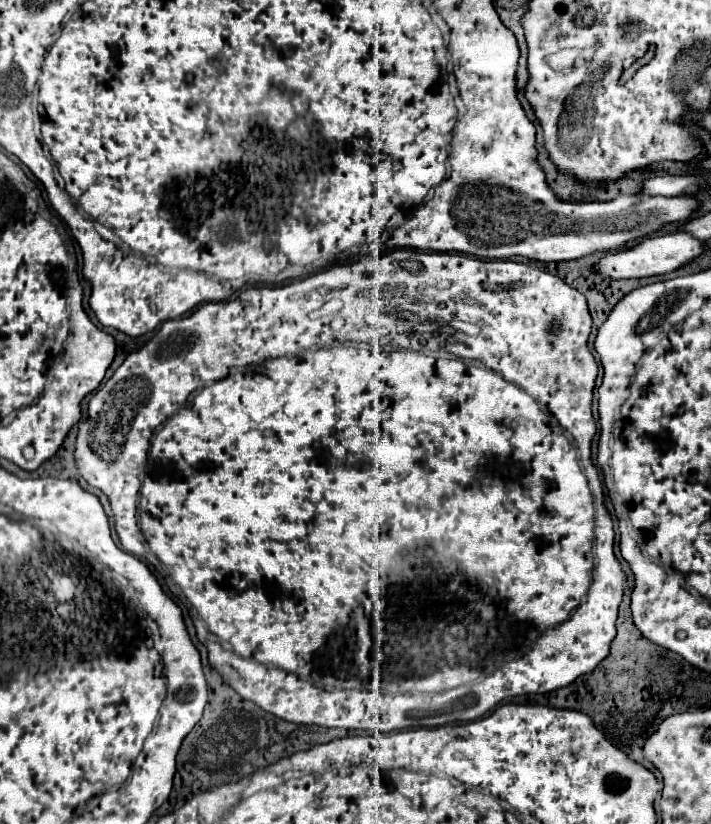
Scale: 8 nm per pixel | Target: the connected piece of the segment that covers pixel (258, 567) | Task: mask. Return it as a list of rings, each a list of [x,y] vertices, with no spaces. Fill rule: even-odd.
[[[412,249],[366,255],[358,263],[331,265],[325,271],[306,277],[304,281],[291,281],[274,289],[246,289],[232,301],[206,303],[190,317],[166,321],[158,329],[158,335],[154,335],[154,339],[150,339],[142,349],[130,353],[126,361],[114,371],[114,375],[90,399],[88,417],[78,423],[80,433],[76,439],[76,465],[80,475],[92,487],[98,487],[102,493],[106,493],[122,549],[140,559],[146,559],[152,565],[156,563],[156,571],[163,580],[168,581],[165,582],[167,588],[172,589],[169,592],[173,596],[180,595],[183,603],[189,603],[190,614],[194,613],[195,616],[191,618],[197,637],[209,652],[210,665],[244,699],[254,701],[264,711],[292,723],[370,729],[380,733],[414,727],[436,727],[452,721],[472,721],[482,717],[506,697],[556,691],[570,685],[580,675],[594,671],[594,667],[608,655],[610,643],[616,635],[624,573],[614,555],[614,525],[604,507],[606,495],[599,470],[594,467],[592,460],[592,437],[596,433],[596,421],[592,417],[592,393],[598,365],[586,347],[590,329],[592,317],[588,313],[586,297],[560,277],[524,263],[502,263],[502,259],[484,261],[468,255],[426,253]],[[482,295],[488,295],[484,301],[486,305],[482,305]],[[390,323],[402,323],[402,349],[394,345],[386,345],[381,349],[378,345],[382,335],[380,329],[384,331],[384,327],[390,327]],[[468,325],[476,325],[480,333],[466,335],[460,331],[468,329]],[[419,351],[425,355],[416,353]],[[518,387],[542,387],[542,405],[546,405],[558,421],[548,411],[544,411],[536,399]],[[558,423],[574,437],[582,471],[578,467],[576,449]],[[146,541],[156,555],[148,549]],[[404,569],[412,569],[412,589],[408,589],[408,581],[402,585],[404,579],[398,579],[398,573],[406,573]],[[380,594],[382,609],[376,623],[378,644],[375,644],[368,611],[378,605]]]

